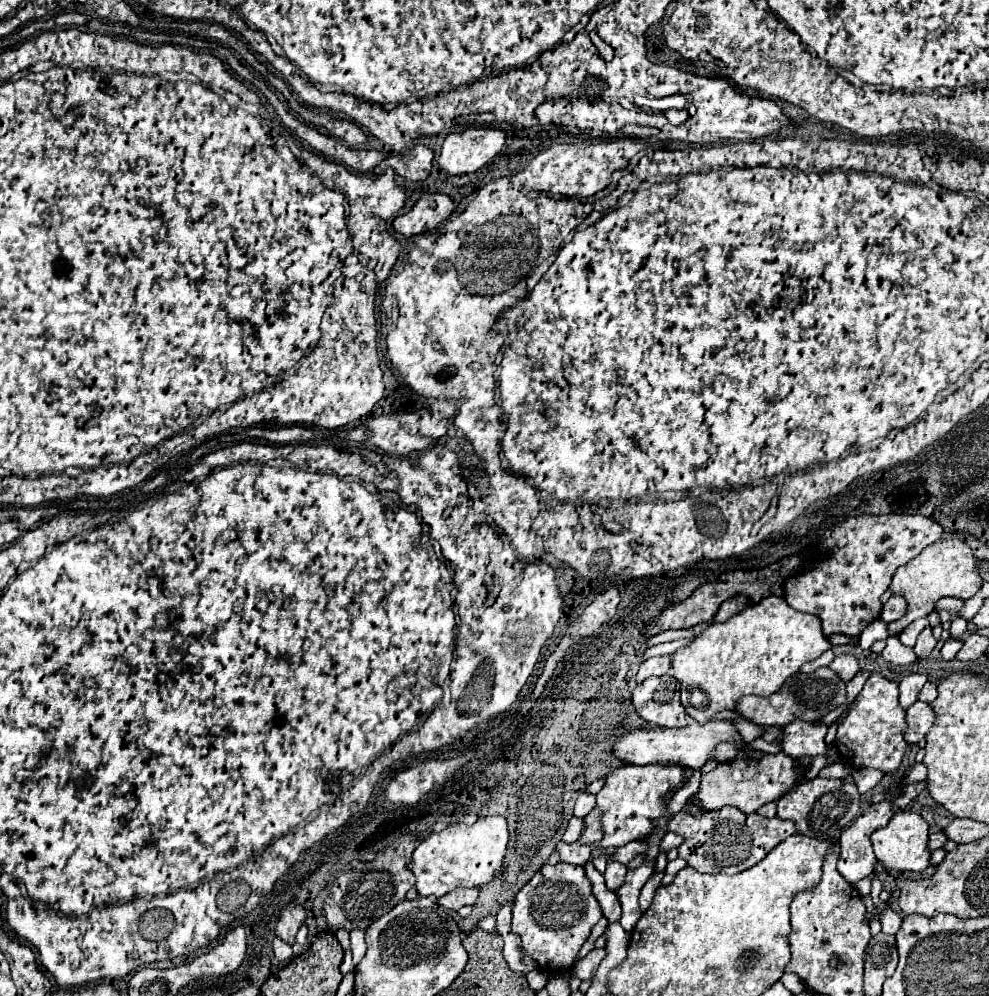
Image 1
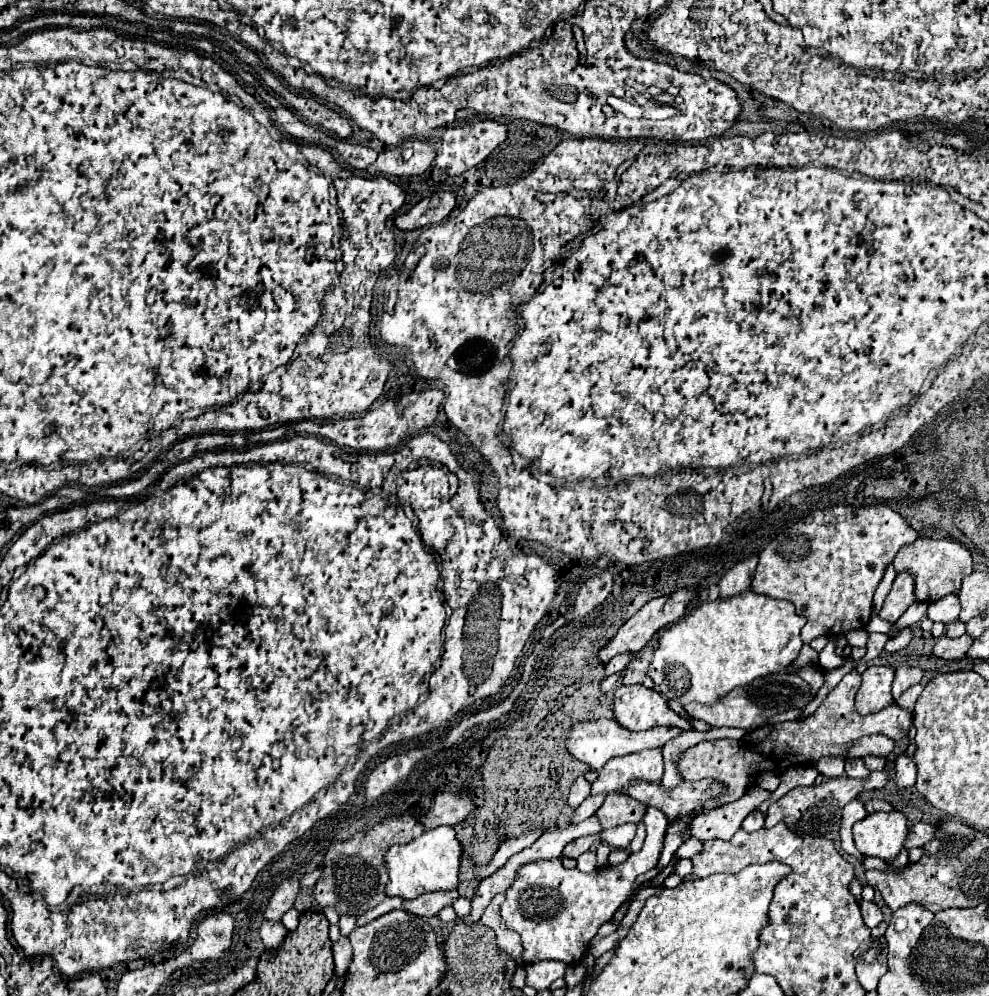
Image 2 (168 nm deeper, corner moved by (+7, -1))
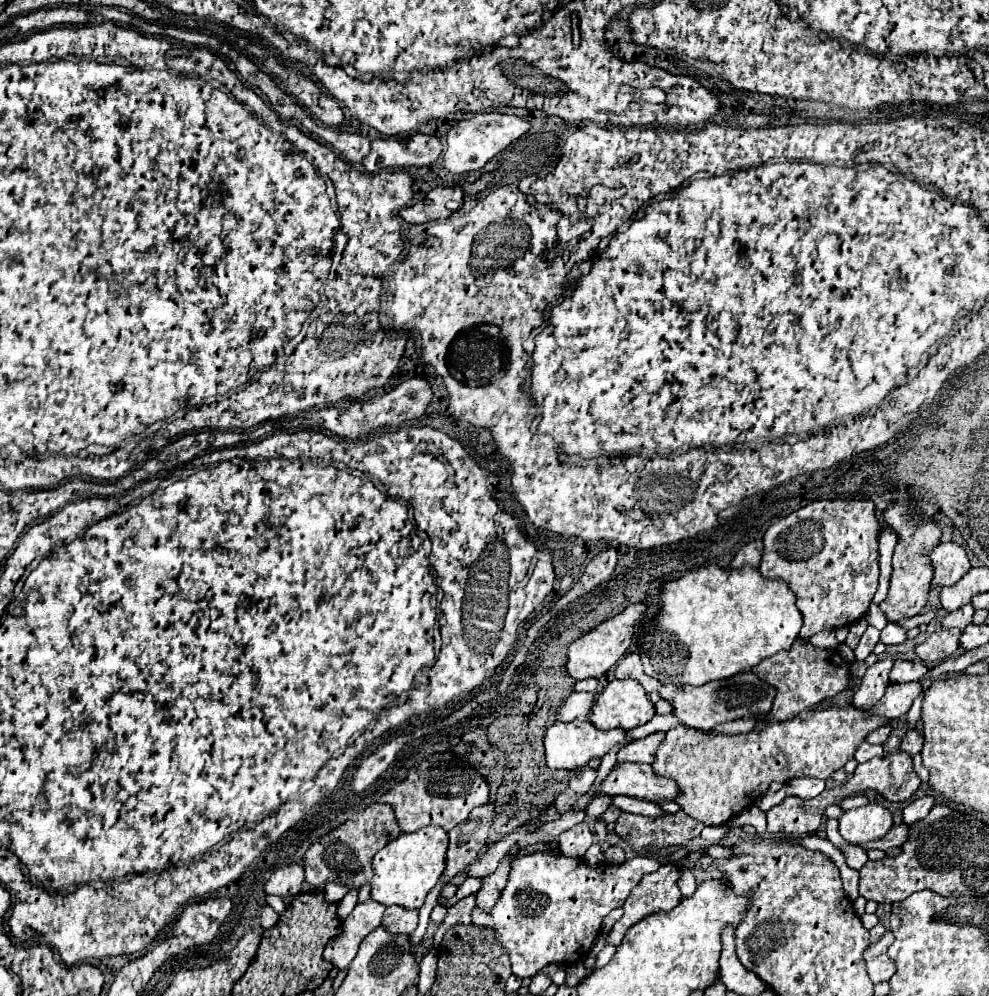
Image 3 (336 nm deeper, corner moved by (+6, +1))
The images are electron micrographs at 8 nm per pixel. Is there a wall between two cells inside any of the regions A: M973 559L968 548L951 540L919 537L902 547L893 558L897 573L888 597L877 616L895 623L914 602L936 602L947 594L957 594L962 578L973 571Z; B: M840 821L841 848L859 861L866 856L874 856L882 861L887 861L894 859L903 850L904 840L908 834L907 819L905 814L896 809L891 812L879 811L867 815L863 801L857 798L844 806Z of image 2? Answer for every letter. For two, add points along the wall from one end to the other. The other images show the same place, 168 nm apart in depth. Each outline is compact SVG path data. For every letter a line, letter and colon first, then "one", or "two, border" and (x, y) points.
A: two, border (897, 573), (900, 570), (906, 570), (913, 576), (913, 591), (917, 600)
B: two, border (867, 815), (851, 827), (853, 844), (863, 856)

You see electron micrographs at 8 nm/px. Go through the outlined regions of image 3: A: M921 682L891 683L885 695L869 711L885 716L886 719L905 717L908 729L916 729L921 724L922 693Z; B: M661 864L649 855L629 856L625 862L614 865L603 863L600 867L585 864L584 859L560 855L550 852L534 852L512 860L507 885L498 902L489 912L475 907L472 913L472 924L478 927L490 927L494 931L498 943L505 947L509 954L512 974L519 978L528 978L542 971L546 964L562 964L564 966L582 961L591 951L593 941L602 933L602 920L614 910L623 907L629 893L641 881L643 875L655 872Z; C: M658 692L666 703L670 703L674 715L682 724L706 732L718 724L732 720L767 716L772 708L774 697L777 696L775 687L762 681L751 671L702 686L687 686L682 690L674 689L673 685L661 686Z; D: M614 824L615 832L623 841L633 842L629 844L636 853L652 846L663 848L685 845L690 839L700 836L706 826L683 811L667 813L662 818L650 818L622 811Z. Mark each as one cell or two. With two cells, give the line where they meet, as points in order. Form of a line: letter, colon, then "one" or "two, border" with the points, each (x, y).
A: two, border (921, 695), (911, 704), (904, 715)
B: one
C: one
D: one

